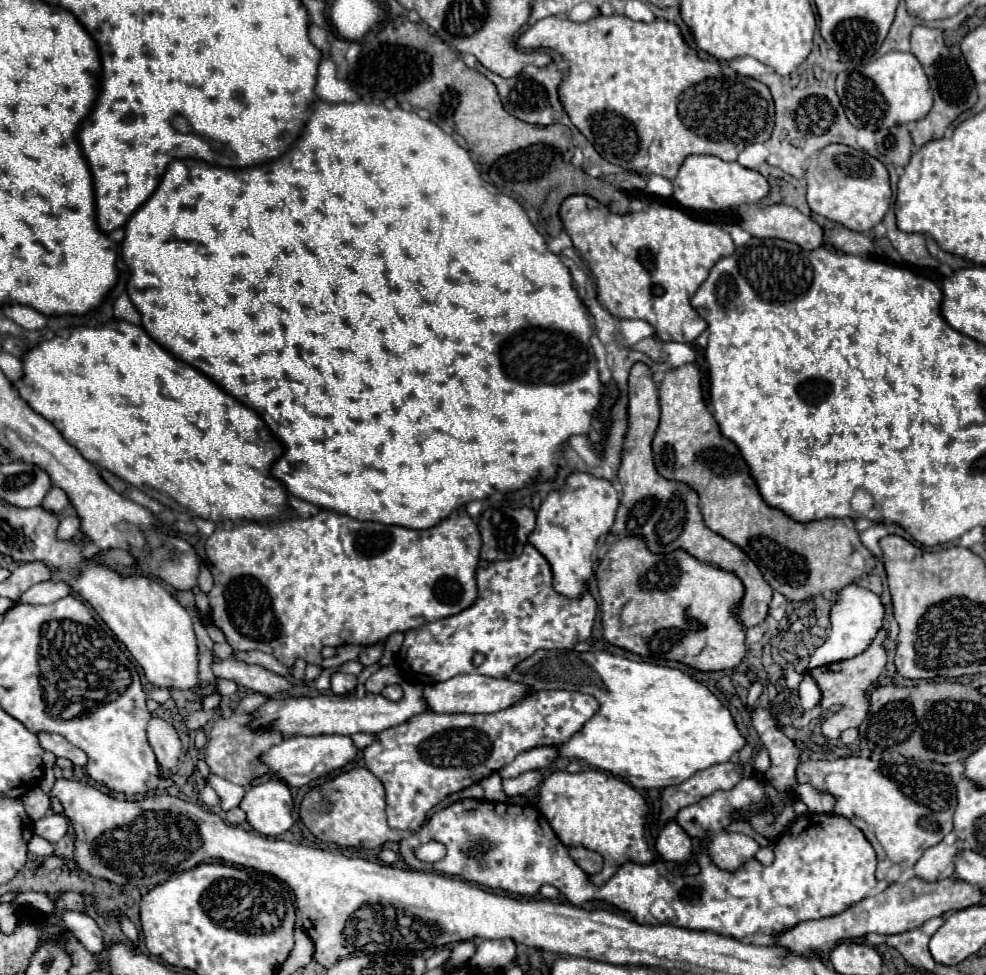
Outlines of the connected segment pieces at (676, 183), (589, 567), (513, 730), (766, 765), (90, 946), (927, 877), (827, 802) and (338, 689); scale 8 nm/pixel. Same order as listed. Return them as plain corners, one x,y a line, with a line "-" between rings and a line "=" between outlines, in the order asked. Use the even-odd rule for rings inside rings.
687,156
677,176
671,180
671,184
673,184
673,198
681,206
711,212
737,208
743,204
755,204
769,194
769,184
759,172
743,168
737,162
723,162
721,158
715,156
=
571,472
565,486
551,490
537,510
537,526
529,534
533,544
551,564
553,586
559,594
577,598
587,590
587,580
597,564
597,550
613,526
619,496
613,484
587,472
=
555,690
529,694
513,706
491,714
423,712
375,734
375,742
363,748
363,758
385,786
389,826
419,830
425,814
445,796
481,782
509,764
519,752
537,746
561,746
581,730
597,708
599,704
589,694
=
761,746
761,750
759,750
759,754
755,756
755,760
753,760
753,768
757,770
757,772
767,772
769,768
771,768
771,760
769,760
769,752
=
63,910
61,918
63,918
63,926
67,930
71,930
79,938
79,942
83,942
83,946
87,946
87,950
91,950
95,954
103,950
103,934
101,934
97,922
87,912
=
939,842
923,852
923,856
915,862
913,872
923,882
937,882
943,878
951,878
955,870
955,854
959,854
959,842
955,846
=
799,784
795,794
807,804
809,812
813,814
829,814
833,810
835,798
831,798
829,794
819,794
819,790
815,790
811,784
=
335,672
331,676
331,690
335,694
347,694
351,690
355,690
357,686
357,676
353,674
343,674
343,672

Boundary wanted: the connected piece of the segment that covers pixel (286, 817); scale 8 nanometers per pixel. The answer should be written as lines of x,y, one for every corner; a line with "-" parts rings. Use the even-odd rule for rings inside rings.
267,780
249,788
239,806
253,830
263,836
279,836
293,826
293,798
285,782

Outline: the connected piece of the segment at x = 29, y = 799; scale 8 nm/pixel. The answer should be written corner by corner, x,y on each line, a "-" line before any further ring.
41,788
29,790
21,800
23,800
25,812
27,812
33,820
43,818
43,816
49,812
49,796
47,796

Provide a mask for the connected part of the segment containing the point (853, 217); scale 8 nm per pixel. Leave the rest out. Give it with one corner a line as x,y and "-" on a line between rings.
829,144
819,150
805,172
807,202
815,214
821,214
853,232
869,232
879,224
891,204
891,186
887,168
867,152
845,144

